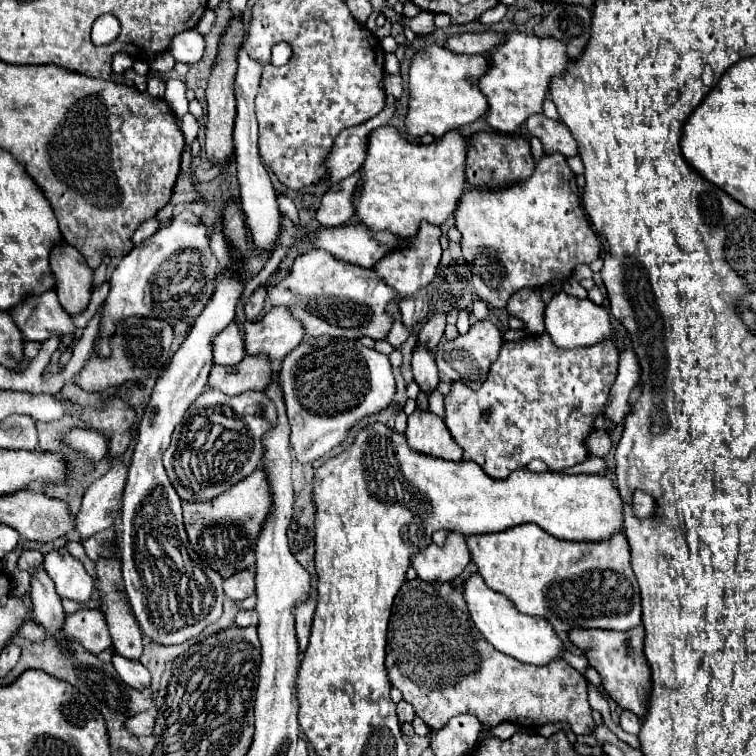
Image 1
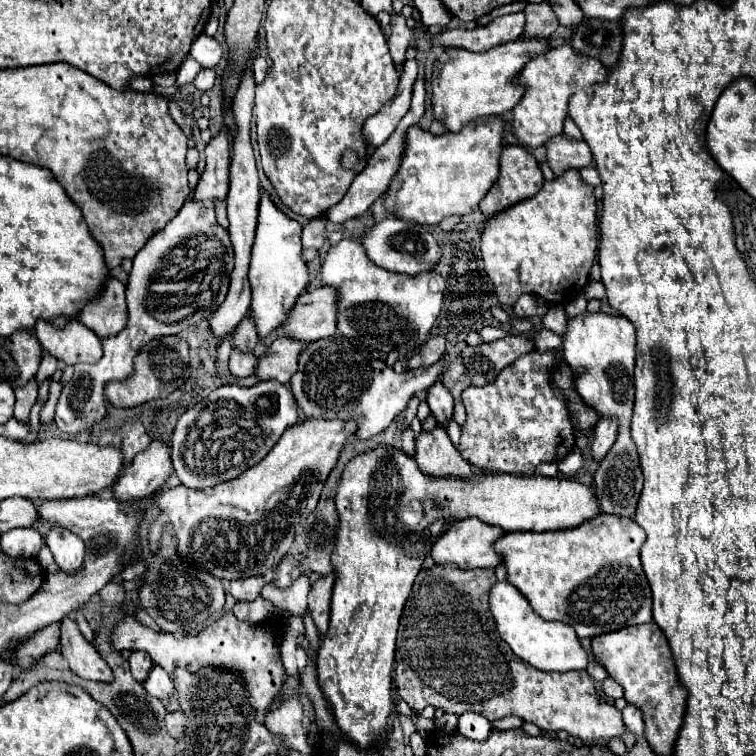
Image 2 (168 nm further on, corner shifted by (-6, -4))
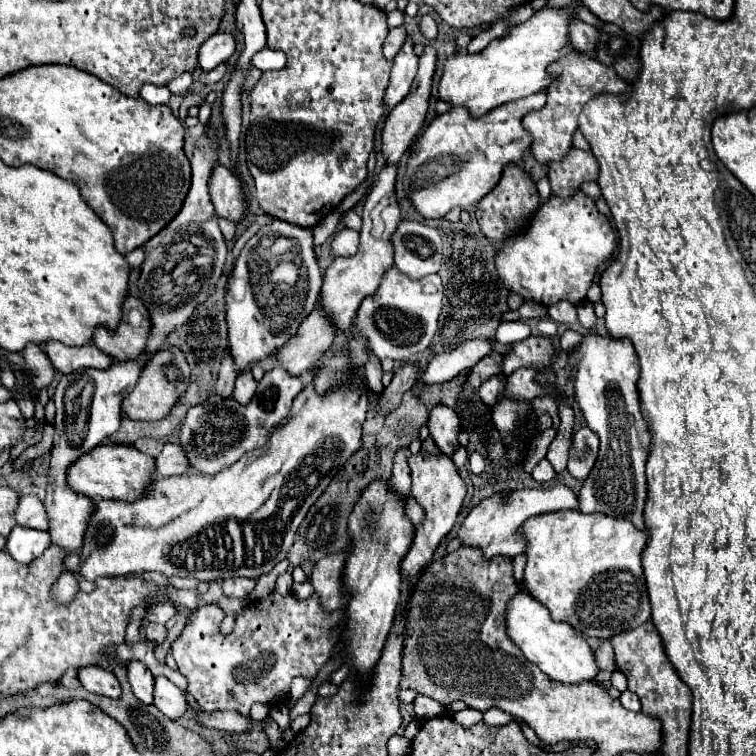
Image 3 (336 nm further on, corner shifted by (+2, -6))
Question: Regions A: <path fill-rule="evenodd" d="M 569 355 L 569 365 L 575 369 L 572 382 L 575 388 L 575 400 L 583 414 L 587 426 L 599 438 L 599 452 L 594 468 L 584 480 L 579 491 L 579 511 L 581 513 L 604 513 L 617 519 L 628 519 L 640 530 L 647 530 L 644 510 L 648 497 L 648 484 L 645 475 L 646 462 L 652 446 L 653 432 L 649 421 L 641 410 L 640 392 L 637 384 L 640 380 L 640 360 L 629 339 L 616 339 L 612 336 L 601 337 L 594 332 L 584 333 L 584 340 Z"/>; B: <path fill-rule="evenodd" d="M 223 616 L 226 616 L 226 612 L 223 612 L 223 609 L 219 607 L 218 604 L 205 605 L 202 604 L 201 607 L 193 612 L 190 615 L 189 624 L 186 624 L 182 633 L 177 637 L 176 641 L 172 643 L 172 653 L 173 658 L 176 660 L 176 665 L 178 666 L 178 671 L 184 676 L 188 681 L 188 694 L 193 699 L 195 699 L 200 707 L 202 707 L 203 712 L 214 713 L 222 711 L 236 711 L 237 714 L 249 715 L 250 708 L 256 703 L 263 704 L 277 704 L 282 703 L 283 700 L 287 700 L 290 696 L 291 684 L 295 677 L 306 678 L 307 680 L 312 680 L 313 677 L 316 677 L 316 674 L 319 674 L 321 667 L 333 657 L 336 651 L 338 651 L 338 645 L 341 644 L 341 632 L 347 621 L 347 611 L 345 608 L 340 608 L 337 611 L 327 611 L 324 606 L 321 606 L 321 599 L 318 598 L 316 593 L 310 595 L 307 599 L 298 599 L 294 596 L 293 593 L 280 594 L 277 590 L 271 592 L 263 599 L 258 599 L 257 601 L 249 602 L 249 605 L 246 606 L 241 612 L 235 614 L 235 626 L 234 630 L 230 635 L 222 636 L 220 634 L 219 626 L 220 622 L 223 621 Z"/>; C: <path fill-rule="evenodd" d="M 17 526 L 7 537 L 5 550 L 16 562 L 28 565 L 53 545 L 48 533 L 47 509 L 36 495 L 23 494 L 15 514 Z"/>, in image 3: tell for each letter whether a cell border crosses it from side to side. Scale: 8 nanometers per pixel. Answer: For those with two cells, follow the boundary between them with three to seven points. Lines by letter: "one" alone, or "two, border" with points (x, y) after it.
A: one
B: one
C: two, border (17, 526), (38, 528), (47, 532)

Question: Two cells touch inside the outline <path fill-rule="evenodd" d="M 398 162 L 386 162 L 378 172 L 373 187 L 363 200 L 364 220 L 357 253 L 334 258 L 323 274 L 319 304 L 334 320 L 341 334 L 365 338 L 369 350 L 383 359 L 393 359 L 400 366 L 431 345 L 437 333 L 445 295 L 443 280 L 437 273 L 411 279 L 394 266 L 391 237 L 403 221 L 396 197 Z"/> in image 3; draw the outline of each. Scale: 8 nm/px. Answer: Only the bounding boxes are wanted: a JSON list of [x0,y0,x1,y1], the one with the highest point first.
[[319,162,403,334],[350,266,444,366]]

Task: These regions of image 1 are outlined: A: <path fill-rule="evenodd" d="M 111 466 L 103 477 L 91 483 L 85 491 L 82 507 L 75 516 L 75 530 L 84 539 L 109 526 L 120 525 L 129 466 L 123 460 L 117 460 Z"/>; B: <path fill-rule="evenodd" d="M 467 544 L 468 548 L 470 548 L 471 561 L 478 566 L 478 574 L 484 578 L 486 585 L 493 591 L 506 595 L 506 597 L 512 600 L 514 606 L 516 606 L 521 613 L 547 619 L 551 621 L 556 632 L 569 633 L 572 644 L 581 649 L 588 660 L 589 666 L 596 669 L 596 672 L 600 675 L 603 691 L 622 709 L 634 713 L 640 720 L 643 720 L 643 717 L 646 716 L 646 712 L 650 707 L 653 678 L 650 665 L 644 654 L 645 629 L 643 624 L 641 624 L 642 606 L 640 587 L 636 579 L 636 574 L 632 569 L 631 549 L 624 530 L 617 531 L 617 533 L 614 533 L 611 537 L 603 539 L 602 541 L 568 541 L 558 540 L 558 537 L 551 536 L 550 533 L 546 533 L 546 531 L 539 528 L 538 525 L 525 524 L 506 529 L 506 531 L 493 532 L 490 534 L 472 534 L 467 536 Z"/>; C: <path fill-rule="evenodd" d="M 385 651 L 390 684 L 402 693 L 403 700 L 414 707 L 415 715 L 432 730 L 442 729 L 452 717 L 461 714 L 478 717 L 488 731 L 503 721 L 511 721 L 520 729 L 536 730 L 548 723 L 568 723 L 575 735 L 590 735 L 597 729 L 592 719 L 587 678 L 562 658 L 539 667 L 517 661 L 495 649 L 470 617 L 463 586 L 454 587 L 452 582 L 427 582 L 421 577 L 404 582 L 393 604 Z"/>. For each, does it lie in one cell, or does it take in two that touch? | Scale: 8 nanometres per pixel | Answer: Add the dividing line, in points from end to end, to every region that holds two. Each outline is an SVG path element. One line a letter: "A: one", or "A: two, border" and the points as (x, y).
A: one
B: two, border (640, 624), (627, 630), (579, 627), (573, 628), (568, 632)
C: one

